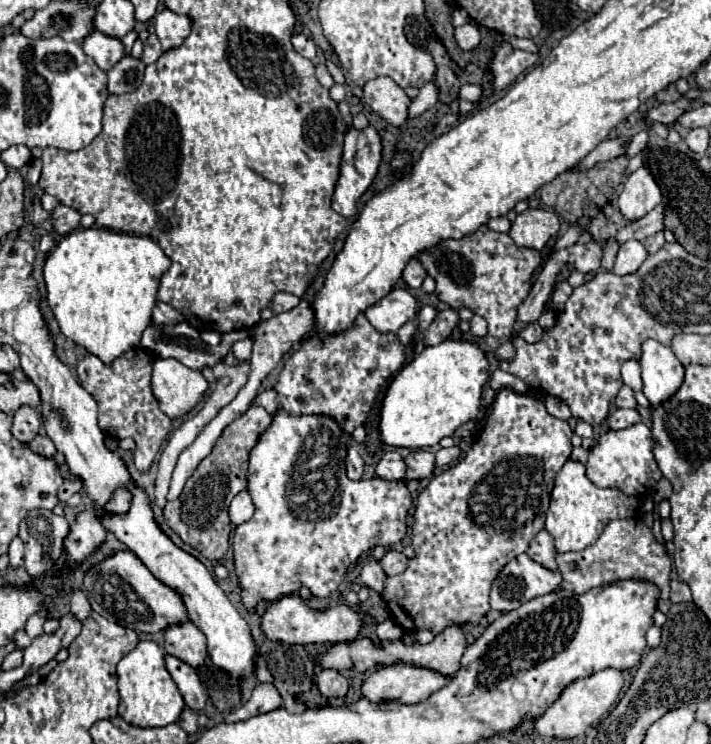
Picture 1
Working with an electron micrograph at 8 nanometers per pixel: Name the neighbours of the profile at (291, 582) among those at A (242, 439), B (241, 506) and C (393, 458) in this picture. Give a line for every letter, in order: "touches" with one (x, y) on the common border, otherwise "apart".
A: touches (251, 450)
B: touches (253, 512)
C: touches (388, 479)

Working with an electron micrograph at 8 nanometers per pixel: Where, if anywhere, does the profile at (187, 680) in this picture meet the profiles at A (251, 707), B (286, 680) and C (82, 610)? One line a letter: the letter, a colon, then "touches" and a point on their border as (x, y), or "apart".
A: apart
B: apart
C: apart

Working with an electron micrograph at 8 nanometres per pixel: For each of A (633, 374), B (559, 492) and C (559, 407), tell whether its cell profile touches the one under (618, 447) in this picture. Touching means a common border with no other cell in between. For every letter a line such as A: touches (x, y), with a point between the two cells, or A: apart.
A: apart
B: touches (607, 487)
C: apart

